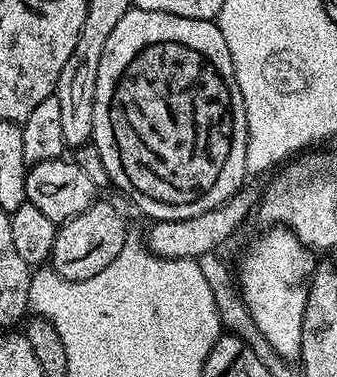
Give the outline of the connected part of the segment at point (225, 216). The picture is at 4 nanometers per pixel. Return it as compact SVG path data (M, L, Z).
M242 188L228 198L222 206L211 208L211 212L203 212L199 216L191 216L191 220L167 220L166 222L153 222L150 230L145 234L145 242L153 254L161 258L193 258L200 260L207 252L220 251L221 245L228 240L236 230L237 225L248 214L254 213L259 202L258 191Z

